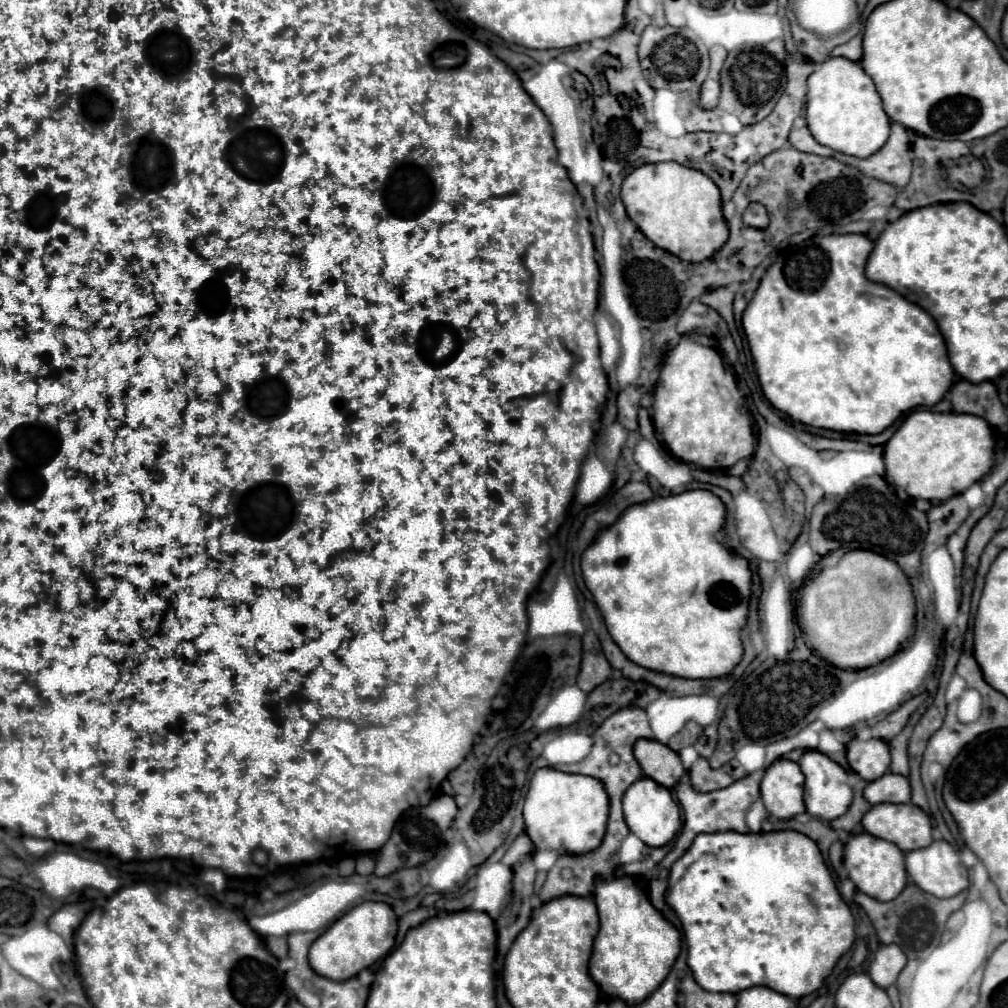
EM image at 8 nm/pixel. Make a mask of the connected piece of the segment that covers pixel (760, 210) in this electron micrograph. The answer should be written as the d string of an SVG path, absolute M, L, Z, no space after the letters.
M757 202L749 204L747 210L745 210L745 214L743 214L743 222L745 222L747 226L751 226L751 228L759 228L759 230L767 228L769 216L767 216L765 206L761 206L761 204L757 204Z

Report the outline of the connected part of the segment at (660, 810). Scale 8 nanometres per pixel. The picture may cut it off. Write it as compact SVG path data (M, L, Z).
M641 778L629 786L629 790L623 796L623 812L625 812L625 822L629 830L639 836L647 846L665 846L673 836L681 830L681 812L679 806L675 804L671 792L653 782L651 778Z

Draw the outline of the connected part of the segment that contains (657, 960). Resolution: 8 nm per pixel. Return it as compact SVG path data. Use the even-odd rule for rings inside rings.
M633 876L597 878L593 898L599 908L601 926L593 940L589 972L607 996L637 1004L669 974L681 948L679 930L653 908L645 886Z

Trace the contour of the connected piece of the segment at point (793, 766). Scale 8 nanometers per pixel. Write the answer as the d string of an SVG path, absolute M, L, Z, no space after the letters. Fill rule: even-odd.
M777 760L773 762L761 782L761 798L769 816L779 820L791 820L805 812L803 802L803 774L797 762Z

